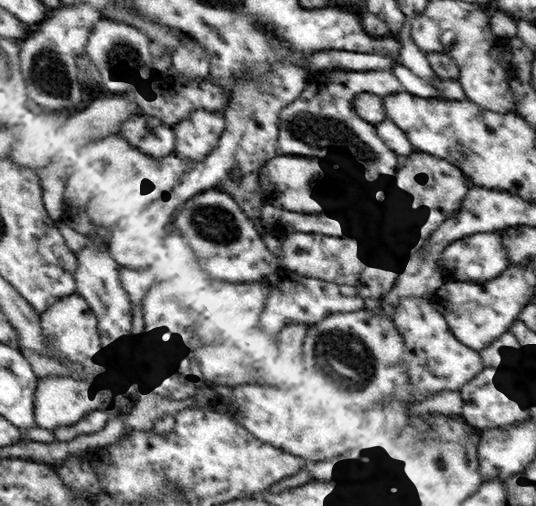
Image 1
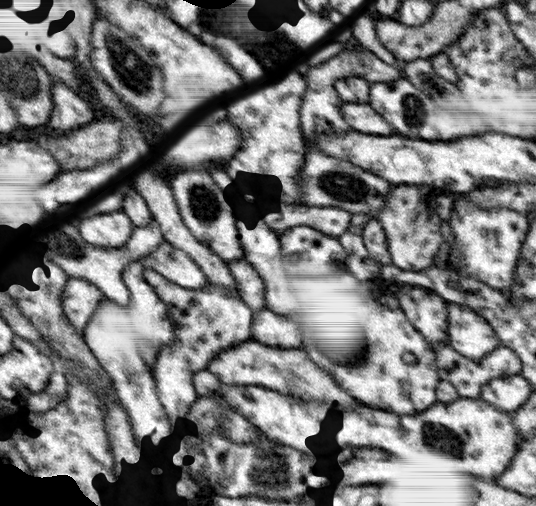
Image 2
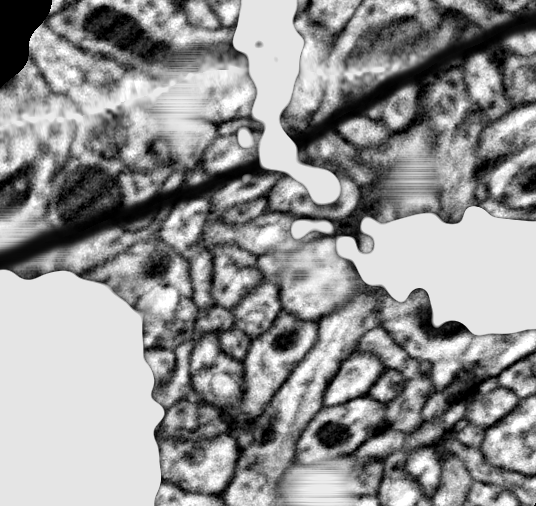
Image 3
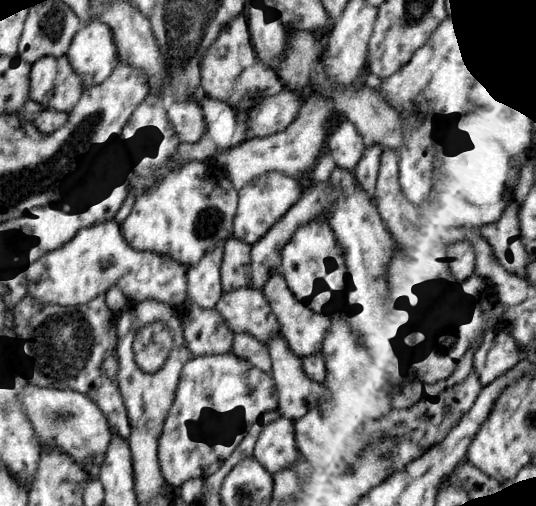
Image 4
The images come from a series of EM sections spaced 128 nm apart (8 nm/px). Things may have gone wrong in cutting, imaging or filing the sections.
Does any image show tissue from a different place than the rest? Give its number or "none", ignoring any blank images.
none

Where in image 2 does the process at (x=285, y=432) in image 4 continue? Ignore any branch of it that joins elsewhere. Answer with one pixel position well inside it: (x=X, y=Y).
(x=425, y=311)

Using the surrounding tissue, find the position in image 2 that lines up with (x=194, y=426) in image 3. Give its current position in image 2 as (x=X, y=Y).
(x=462, y=247)

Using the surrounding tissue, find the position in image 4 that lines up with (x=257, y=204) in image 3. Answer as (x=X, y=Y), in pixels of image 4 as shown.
(x=231, y=253)

